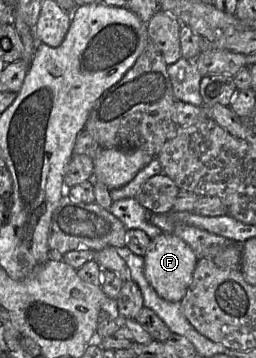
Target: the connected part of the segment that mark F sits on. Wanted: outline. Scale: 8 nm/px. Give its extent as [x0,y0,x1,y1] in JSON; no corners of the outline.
[143,232,197,302]

